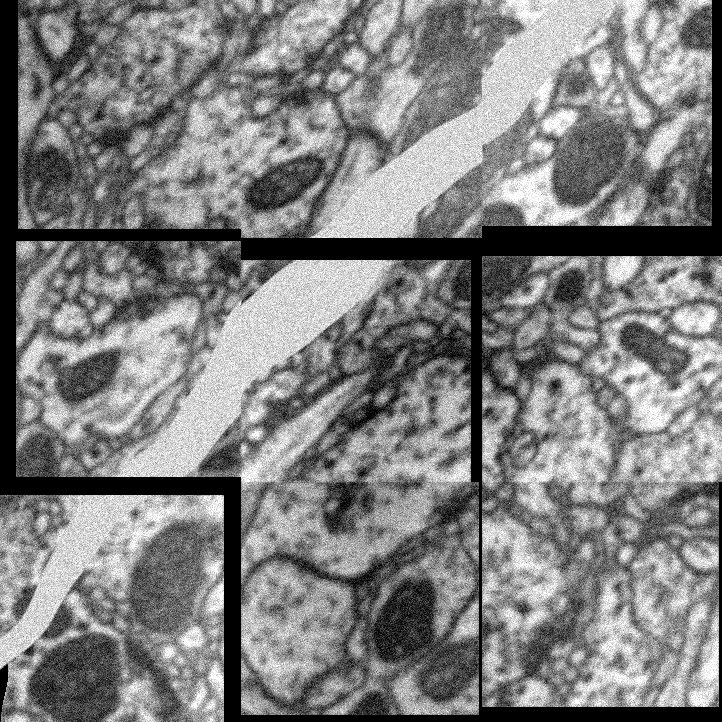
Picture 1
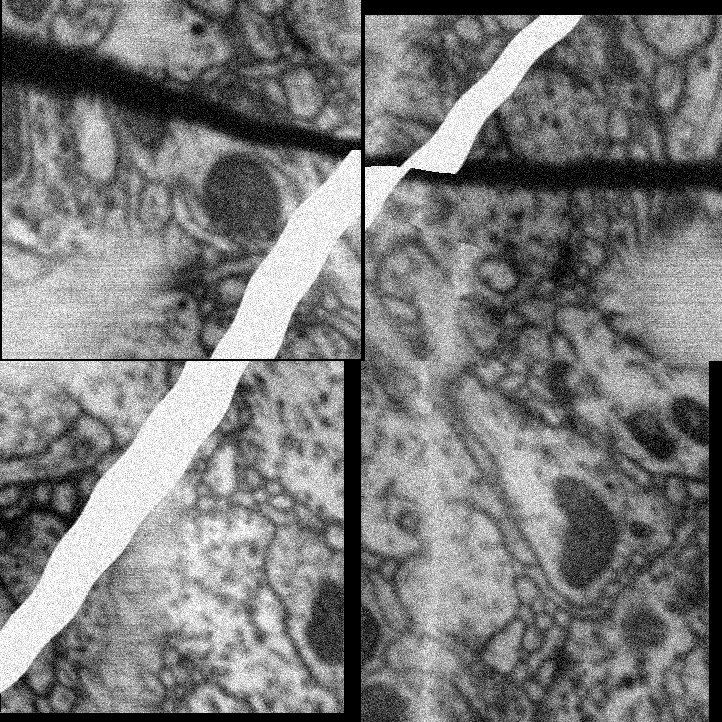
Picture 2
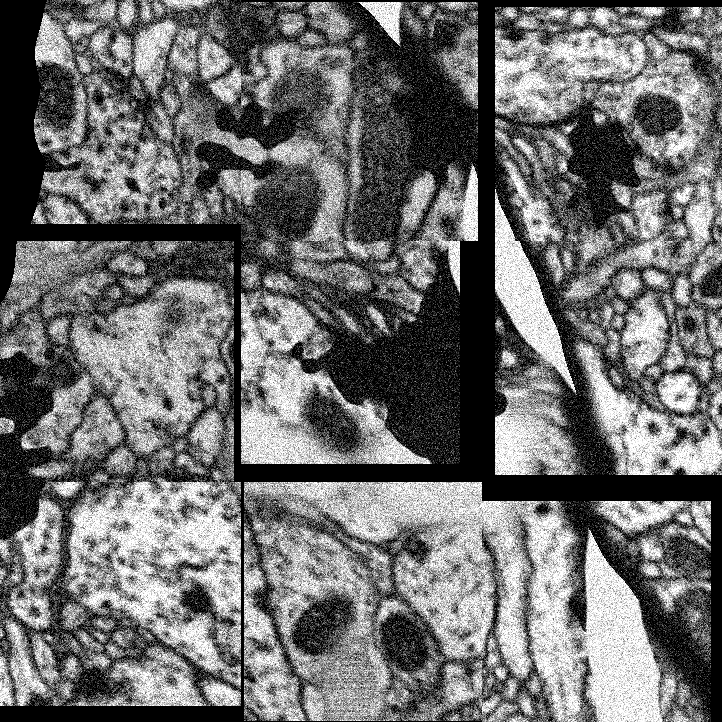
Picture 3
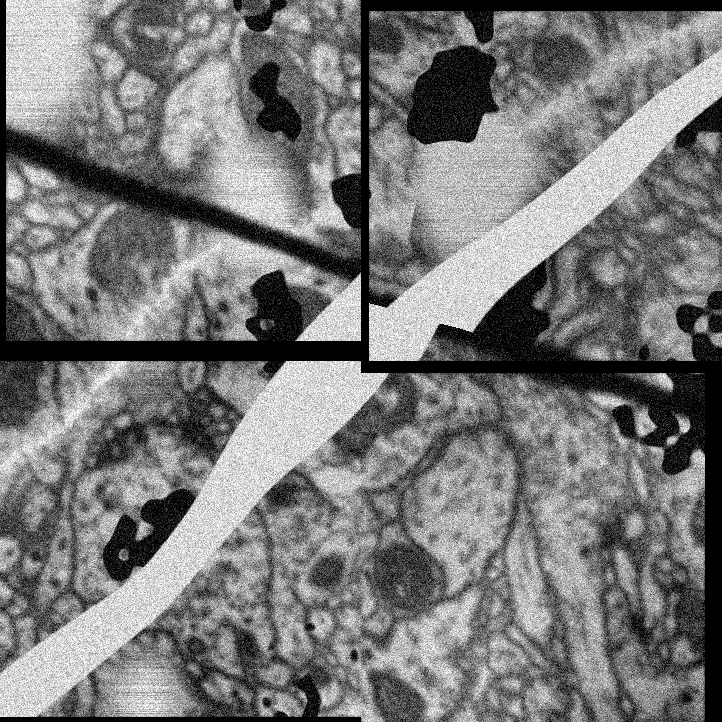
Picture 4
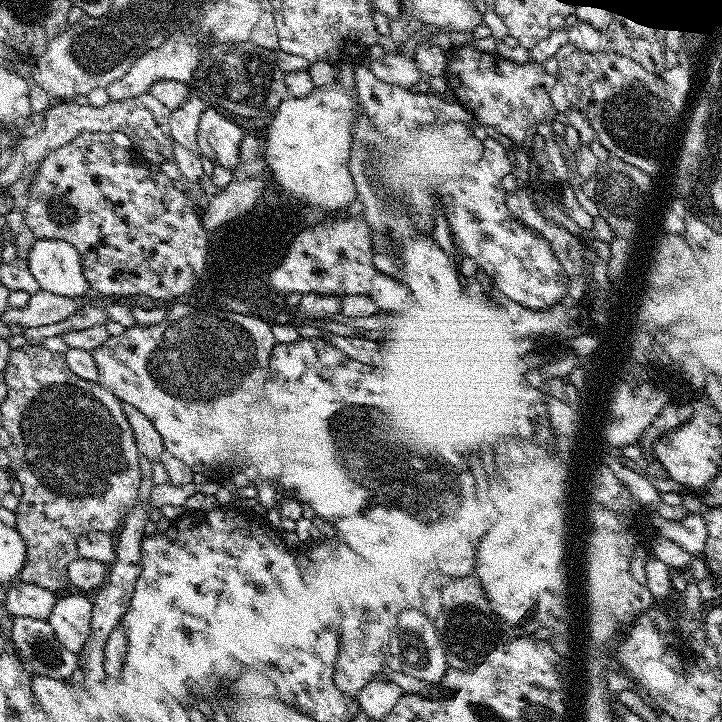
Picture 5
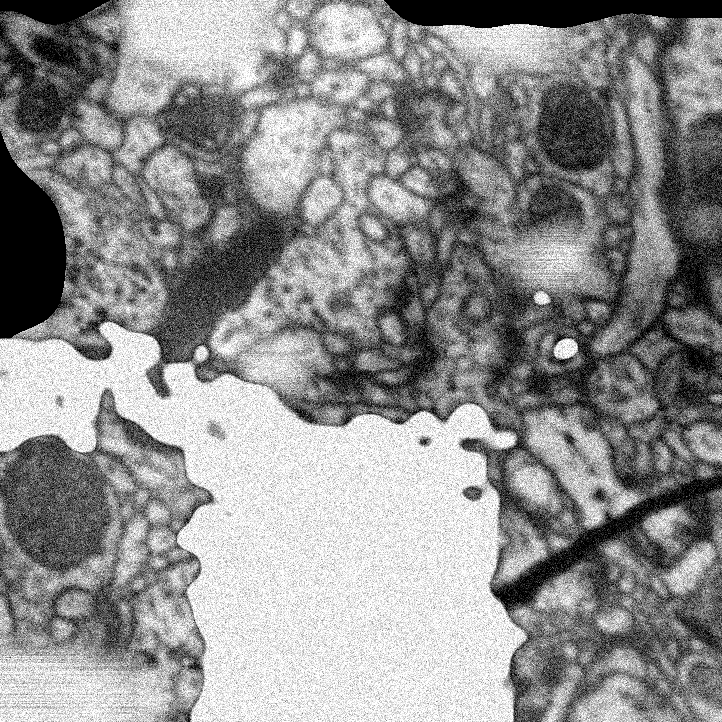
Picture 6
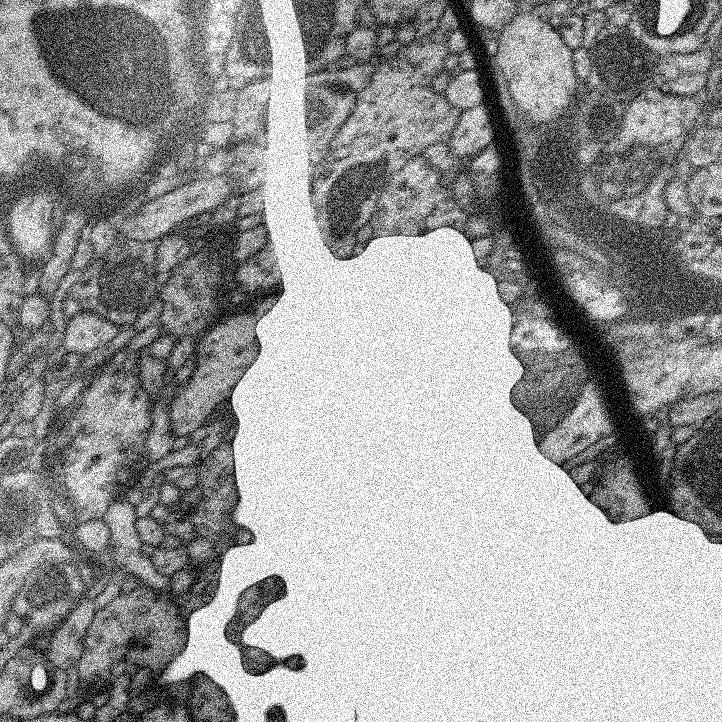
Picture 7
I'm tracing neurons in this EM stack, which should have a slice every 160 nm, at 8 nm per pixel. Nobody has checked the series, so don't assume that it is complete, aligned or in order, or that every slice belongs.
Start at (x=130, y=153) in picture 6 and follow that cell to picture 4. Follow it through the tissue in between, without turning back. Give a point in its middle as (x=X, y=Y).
(x=113, y=116)

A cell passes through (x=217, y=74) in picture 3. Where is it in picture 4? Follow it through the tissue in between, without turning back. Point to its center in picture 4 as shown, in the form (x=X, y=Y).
(x=114, y=66)

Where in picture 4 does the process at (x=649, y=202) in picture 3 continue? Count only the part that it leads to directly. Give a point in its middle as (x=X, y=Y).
(x=581, y=132)

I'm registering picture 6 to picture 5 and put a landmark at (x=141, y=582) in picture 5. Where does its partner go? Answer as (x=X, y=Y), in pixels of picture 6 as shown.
(x=134, y=639)

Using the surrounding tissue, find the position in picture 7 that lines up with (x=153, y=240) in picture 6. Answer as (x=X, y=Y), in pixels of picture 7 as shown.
(x=678, y=190)

